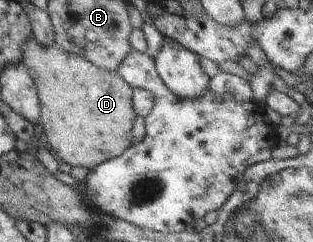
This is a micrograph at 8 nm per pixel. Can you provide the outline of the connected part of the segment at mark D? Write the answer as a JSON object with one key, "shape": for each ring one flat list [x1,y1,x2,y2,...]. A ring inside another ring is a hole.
{"shape":[[32,36,23,45,22,53,21,62,27,67,38,92,43,136,60,162,93,170,101,163,121,156,132,145,132,128,138,114,132,105,132,86,117,71,103,70,83,57,65,52,57,44,44,47]]}

